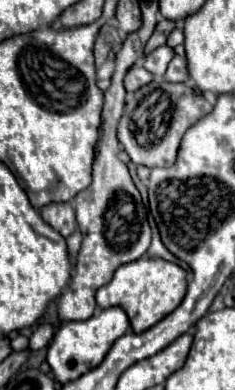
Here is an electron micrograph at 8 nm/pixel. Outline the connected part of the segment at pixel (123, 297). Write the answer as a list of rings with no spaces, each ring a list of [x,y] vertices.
[[[140,257],[132,263],[120,265],[112,277],[112,281],[96,291],[96,303],[98,307],[114,307],[120,305],[132,323],[134,333],[142,333],[156,325],[160,319],[164,319],[168,313],[172,313],[186,295],[186,271],[170,261],[164,261],[160,257]]]

